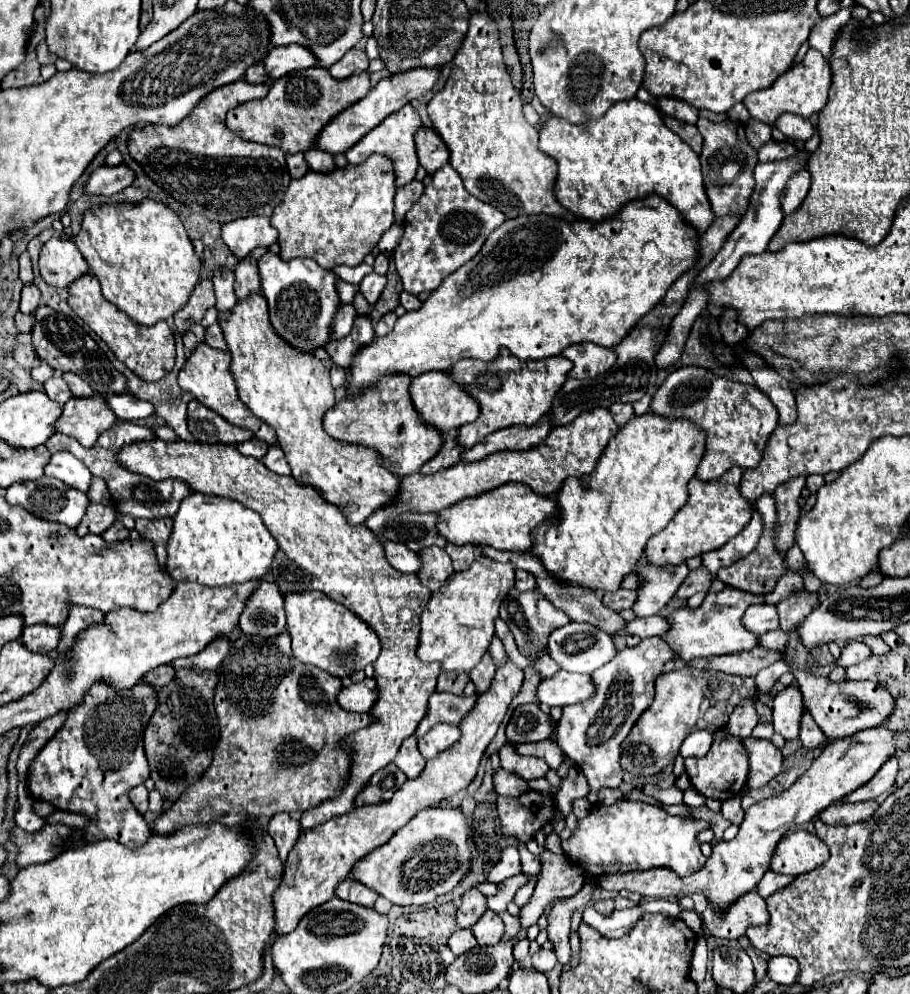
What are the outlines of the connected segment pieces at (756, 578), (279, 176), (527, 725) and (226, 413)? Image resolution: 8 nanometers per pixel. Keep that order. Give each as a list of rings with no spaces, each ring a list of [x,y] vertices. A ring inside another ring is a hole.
[[[764,494],[758,502],[756,502],[756,508],[764,514],[764,534],[758,542],[758,546],[748,554],[744,556],[742,560],[734,562],[732,566],[724,568],[718,572],[718,578],[728,584],[728,586],[734,586],[738,590],[744,590],[744,592],[750,592],[750,594],[768,594],[774,590],[776,582],[780,580],[782,574],[786,574],[788,570],[784,568],[784,554],[778,554],[776,548],[774,548],[774,538],[772,538],[772,530],[774,530],[774,522],[776,522],[776,504],[774,504],[774,498],[772,494]]]
[[[246,80],[222,86],[208,94],[184,122],[176,126],[148,124],[142,130],[134,130],[128,140],[128,150],[132,158],[144,166],[146,174],[174,196],[174,200],[210,220],[226,224],[244,216],[272,216],[272,210],[282,202],[290,184],[284,152],[274,146],[242,140],[226,126],[226,112],[230,108],[264,98],[268,90],[268,84],[252,84]]]
[[[536,702],[514,708],[512,718],[506,728],[506,736],[510,742],[540,742],[550,738],[556,722],[550,714],[544,714]]]
[[[206,342],[196,344],[196,348],[194,348],[192,354],[188,356],[186,364],[184,364],[182,370],[178,372],[178,384],[180,384],[180,388],[184,388],[186,392],[194,394],[194,398],[196,398],[198,402],[202,402],[202,404],[208,406],[210,410],[218,412],[220,416],[224,416],[230,424],[252,430],[256,438],[260,438],[260,440],[264,440],[264,442],[268,442],[268,444],[274,444],[274,442],[276,442],[274,430],[272,430],[264,420],[260,420],[258,416],[254,416],[254,414],[242,404],[242,400],[238,398],[238,392],[236,392],[236,386],[234,386],[234,378],[230,376],[230,354],[228,354],[228,352],[214,350],[214,348],[210,348]]]

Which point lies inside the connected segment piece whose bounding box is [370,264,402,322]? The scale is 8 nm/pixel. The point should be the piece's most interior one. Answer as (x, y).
(388, 300)

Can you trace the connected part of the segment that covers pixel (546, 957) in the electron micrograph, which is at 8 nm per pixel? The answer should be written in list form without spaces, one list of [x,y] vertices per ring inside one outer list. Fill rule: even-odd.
[[[538,950],[536,954],[532,954],[532,968],[536,972],[546,974],[548,970],[552,970],[556,964],[556,956],[552,954],[552,950]]]

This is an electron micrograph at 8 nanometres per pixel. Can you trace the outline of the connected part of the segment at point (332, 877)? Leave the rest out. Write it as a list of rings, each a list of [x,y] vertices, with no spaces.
[[[510,660],[504,666],[500,666],[496,670],[492,686],[486,690],[486,694],[478,696],[476,706],[464,716],[460,724],[460,732],[462,732],[460,742],[456,742],[452,750],[446,750],[444,754],[428,760],[424,772],[414,780],[406,780],[394,792],[390,800],[354,808],[348,814],[336,816],[316,828],[308,828],[300,832],[284,864],[284,880],[274,894],[274,906],[276,906],[274,932],[278,936],[292,932],[306,912],[334,898],[336,886],[350,876],[352,866],[360,858],[374,852],[378,846],[386,844],[392,838],[392,834],[400,830],[418,810],[424,810],[424,806],[440,804],[444,798],[450,798],[452,794],[464,790],[474,780],[480,758],[486,746],[490,744],[490,740],[494,738],[512,698],[518,694],[522,680],[524,680],[524,672],[518,666],[514,666]]]

